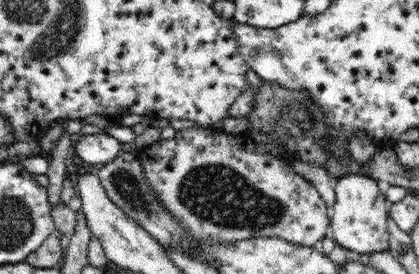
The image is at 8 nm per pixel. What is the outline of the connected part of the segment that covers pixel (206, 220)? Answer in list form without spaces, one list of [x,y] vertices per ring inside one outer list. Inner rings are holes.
[[[194,125],[177,130],[173,137],[161,139],[137,151],[137,156],[155,194],[193,237],[221,243],[255,236],[277,236],[293,244],[317,248],[326,237],[330,219],[325,201],[317,189],[295,172],[289,160],[261,152],[254,140],[246,141],[240,135],[226,134],[222,129]]]

